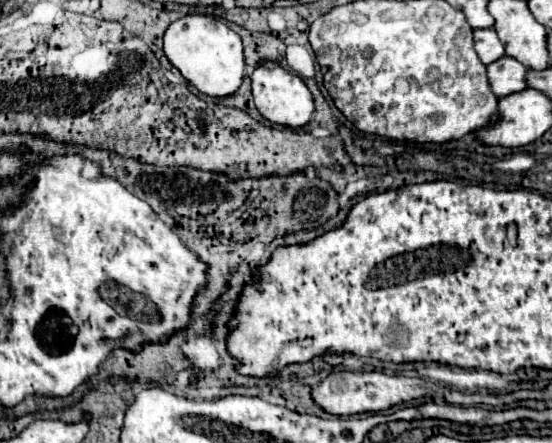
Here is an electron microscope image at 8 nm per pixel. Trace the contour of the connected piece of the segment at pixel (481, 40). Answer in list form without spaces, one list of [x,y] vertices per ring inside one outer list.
[[[474,29],[474,49],[484,65],[494,63],[504,55],[504,45],[494,29]]]

